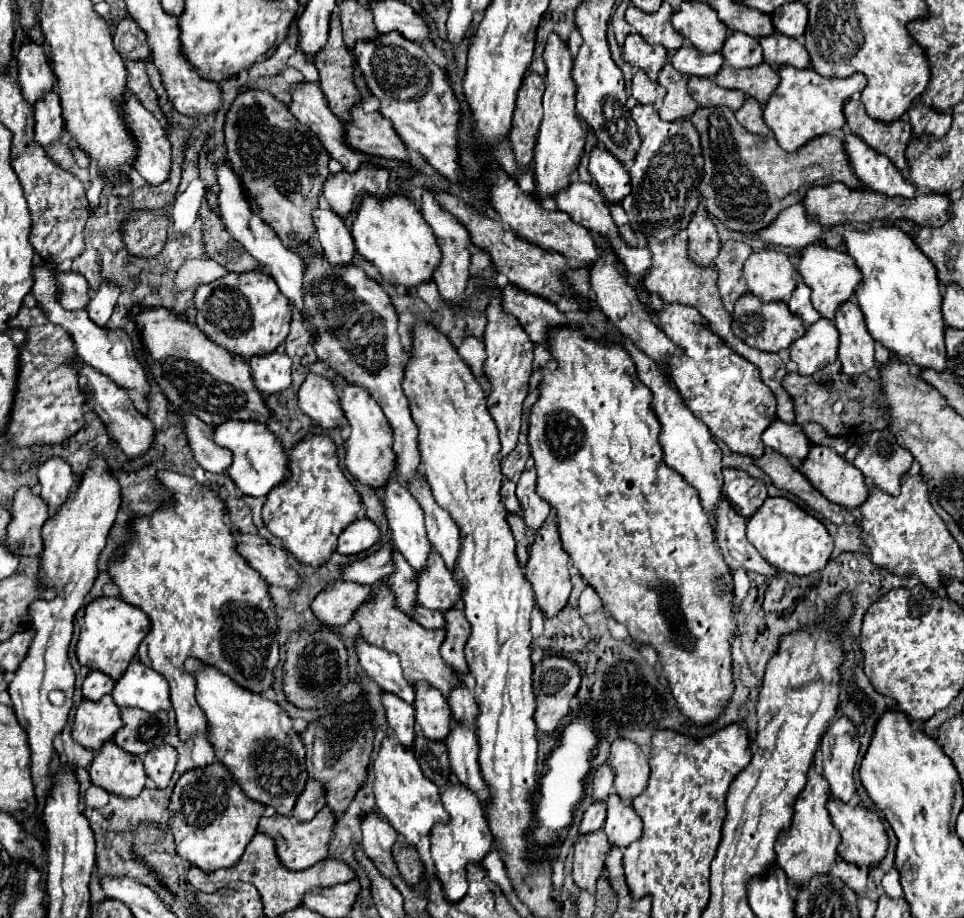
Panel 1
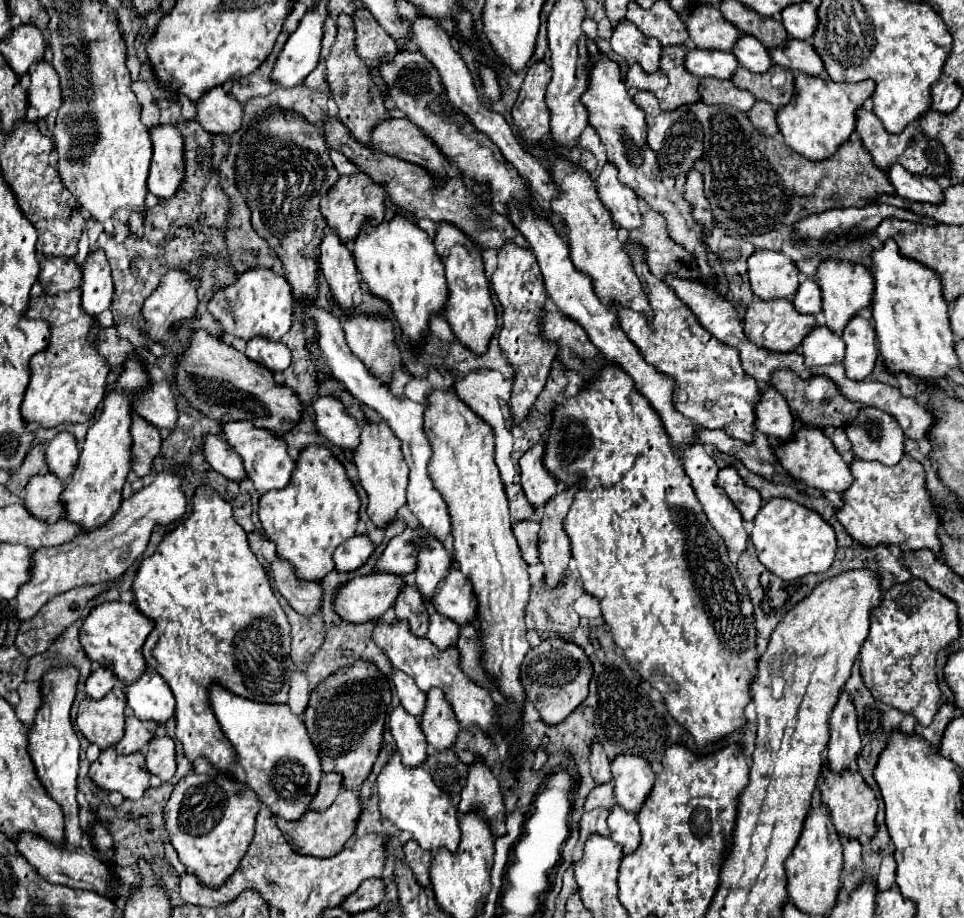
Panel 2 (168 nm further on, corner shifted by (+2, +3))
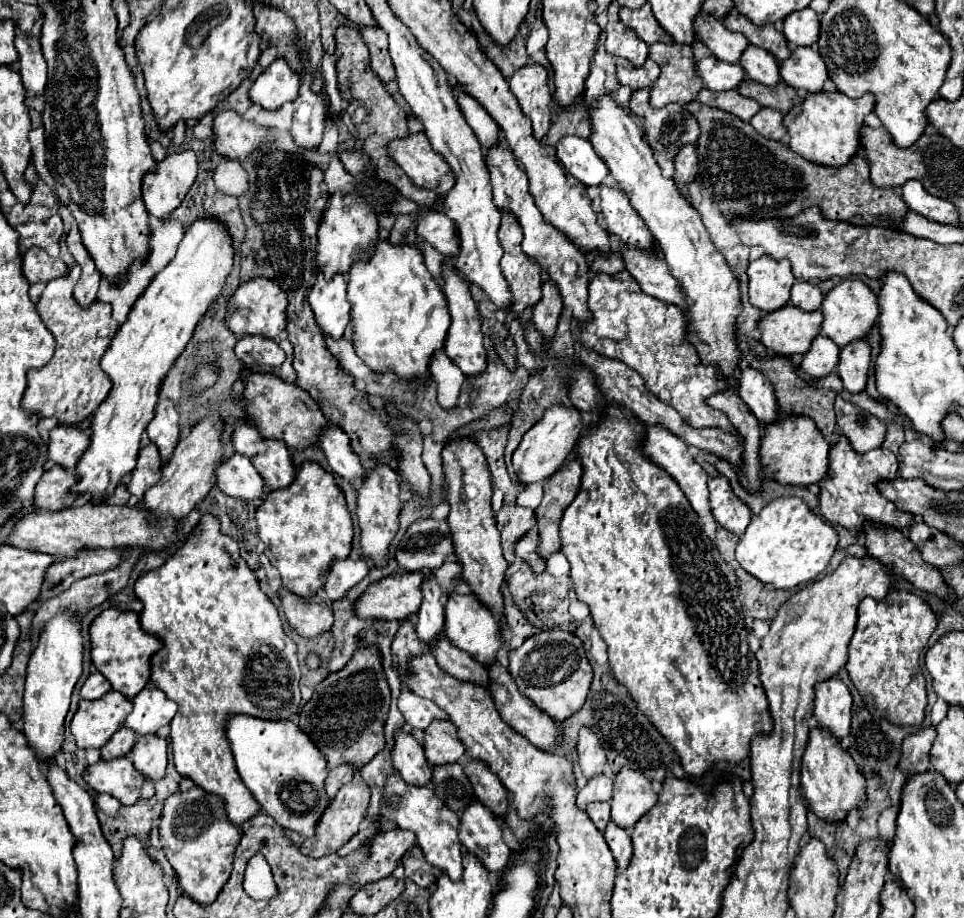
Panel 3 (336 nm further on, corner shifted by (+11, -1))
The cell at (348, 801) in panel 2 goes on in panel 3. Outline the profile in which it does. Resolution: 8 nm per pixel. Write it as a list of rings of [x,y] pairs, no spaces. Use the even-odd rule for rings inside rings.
[[[349,782],[349,784],[345,784],[345,786],[339,788],[337,796],[331,800],[331,804],[329,804],[329,806],[325,808],[325,812],[321,814],[319,822],[315,824],[315,836],[303,838],[303,836],[299,836],[299,834],[295,834],[295,832],[291,832],[291,830],[283,830],[283,834],[285,834],[287,838],[291,838],[291,842],[293,842],[303,854],[307,854],[307,856],[311,856],[311,858],[323,858],[325,854],[337,852],[345,842],[349,842],[349,840],[357,834],[361,822],[365,820],[367,804],[369,804],[369,786],[367,786],[365,782],[357,782],[357,784],[355,784],[355,782]]]

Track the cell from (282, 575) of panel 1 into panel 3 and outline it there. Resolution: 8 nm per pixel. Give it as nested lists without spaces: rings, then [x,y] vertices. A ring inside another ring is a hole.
[[[281,588],[279,592],[281,602],[283,602],[283,612],[289,620],[289,624],[305,638],[317,636],[325,630],[331,628],[333,624],[333,614],[329,604],[315,604],[307,602],[305,598],[289,592],[287,588]],[[323,612],[323,618],[321,618]]]

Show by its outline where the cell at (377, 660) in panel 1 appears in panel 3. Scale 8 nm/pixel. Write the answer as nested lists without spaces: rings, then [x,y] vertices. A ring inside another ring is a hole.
[[[403,690],[399,694],[399,710],[405,718],[405,726],[409,730],[425,730],[433,720],[445,720],[445,712],[433,704],[431,700],[425,700],[409,690]]]

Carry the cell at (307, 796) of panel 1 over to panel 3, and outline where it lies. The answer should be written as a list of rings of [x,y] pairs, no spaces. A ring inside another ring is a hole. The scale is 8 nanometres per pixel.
[[[347,764],[347,766],[337,766],[337,768],[333,768],[333,770],[329,772],[327,780],[325,780],[327,796],[329,796],[329,798],[333,798],[333,796],[337,794],[337,790],[339,790],[343,784],[351,782],[351,778],[353,778],[353,776],[355,776],[355,770],[353,770],[353,768],[349,768],[349,764]]]

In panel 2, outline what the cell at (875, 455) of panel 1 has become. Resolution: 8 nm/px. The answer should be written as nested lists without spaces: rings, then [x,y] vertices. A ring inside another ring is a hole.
[[[862,408],[860,416],[846,426],[848,440],[852,442],[854,456],[860,460],[876,460],[894,466],[904,456],[904,432],[898,422],[878,410]]]

